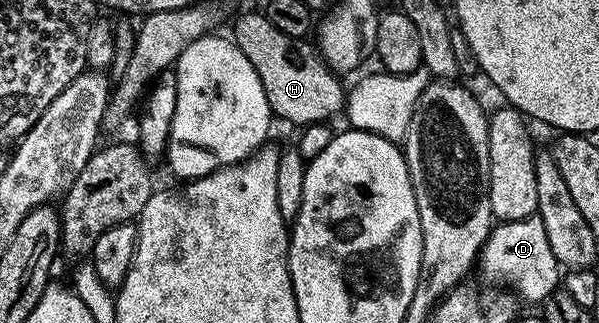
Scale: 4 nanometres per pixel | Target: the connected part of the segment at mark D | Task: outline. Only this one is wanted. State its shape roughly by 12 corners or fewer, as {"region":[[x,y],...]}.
{"region":[[540,217],[503,221],[482,245],[494,285],[545,302],[560,264]]}

